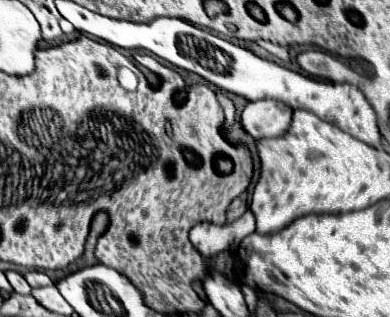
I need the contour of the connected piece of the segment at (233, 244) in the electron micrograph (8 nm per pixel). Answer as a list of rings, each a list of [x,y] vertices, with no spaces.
[[[247,211],[241,219],[227,223],[227,225],[213,225],[213,223],[197,223],[189,237],[195,249],[205,255],[213,257],[225,249],[237,249],[241,239],[251,235],[255,231],[255,215],[253,211]]]

